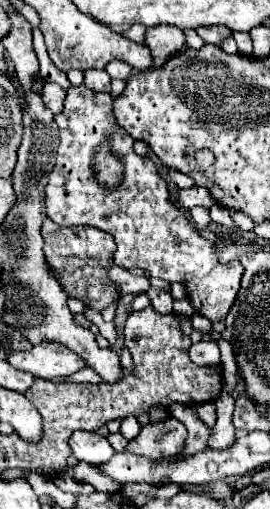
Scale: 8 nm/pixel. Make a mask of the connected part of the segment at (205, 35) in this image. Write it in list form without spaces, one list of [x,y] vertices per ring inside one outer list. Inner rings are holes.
[[[222,25],[200,27],[196,32],[198,32],[198,36],[200,36],[204,42],[208,42],[208,44],[220,44],[222,38],[226,38],[226,36],[232,34],[232,32],[228,30],[228,27]]]

